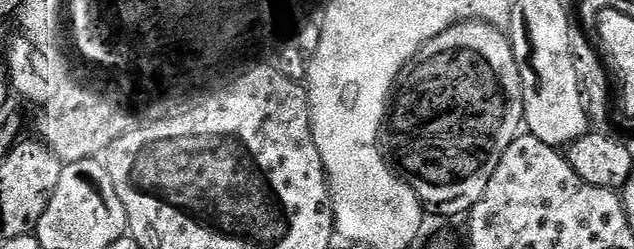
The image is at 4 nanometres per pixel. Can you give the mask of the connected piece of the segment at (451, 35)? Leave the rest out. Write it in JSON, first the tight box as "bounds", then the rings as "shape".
{"bounds":[385,21,523,217],"shape":[[[462,21],[459,25],[449,27],[425,43],[419,54],[403,69],[395,80],[393,96],[389,102],[389,112],[385,118],[385,157],[392,170],[409,186],[422,203],[428,214],[436,213],[439,217],[459,217],[470,214],[471,208],[485,195],[485,187],[489,187],[489,179],[493,179],[493,171],[497,171],[497,163],[501,163],[501,155],[520,136],[523,125],[523,100],[521,99],[521,75],[517,71],[517,59],[513,55],[511,39],[506,32],[494,29],[483,21]]]}

